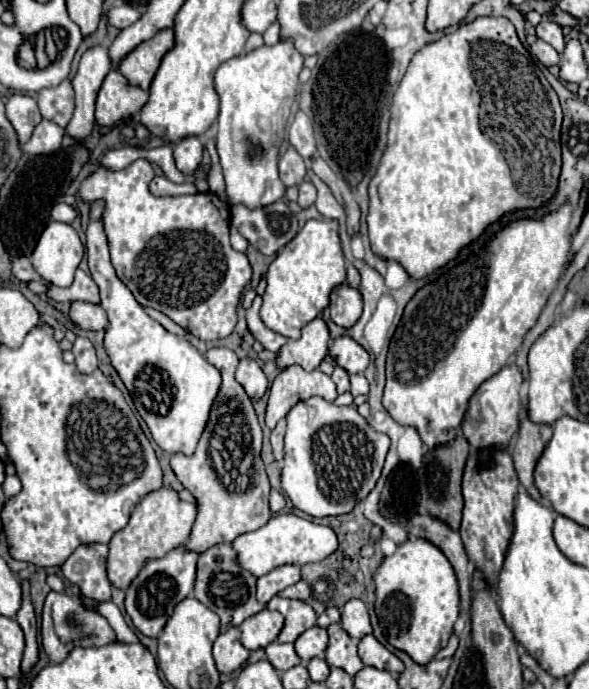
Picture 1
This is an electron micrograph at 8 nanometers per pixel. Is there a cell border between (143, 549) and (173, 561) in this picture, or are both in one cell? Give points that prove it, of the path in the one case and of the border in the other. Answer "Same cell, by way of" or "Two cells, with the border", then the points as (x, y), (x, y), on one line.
Two cells, with the border (125, 591), (142, 571), (148, 560), (163, 558), (168, 552), (183, 546)

